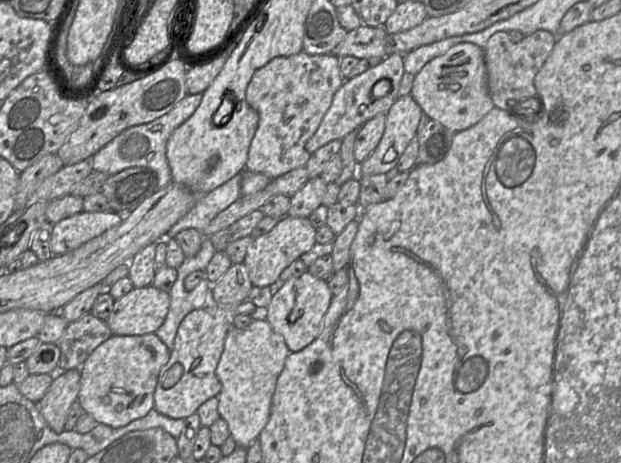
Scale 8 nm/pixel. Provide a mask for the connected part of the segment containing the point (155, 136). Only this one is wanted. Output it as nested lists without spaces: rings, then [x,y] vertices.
[[[203,93],[187,94],[172,110],[156,120],[129,127],[91,157],[93,170],[114,175],[127,168],[144,167],[158,176],[157,192],[172,182],[166,145],[172,132],[188,120],[201,103]]]

